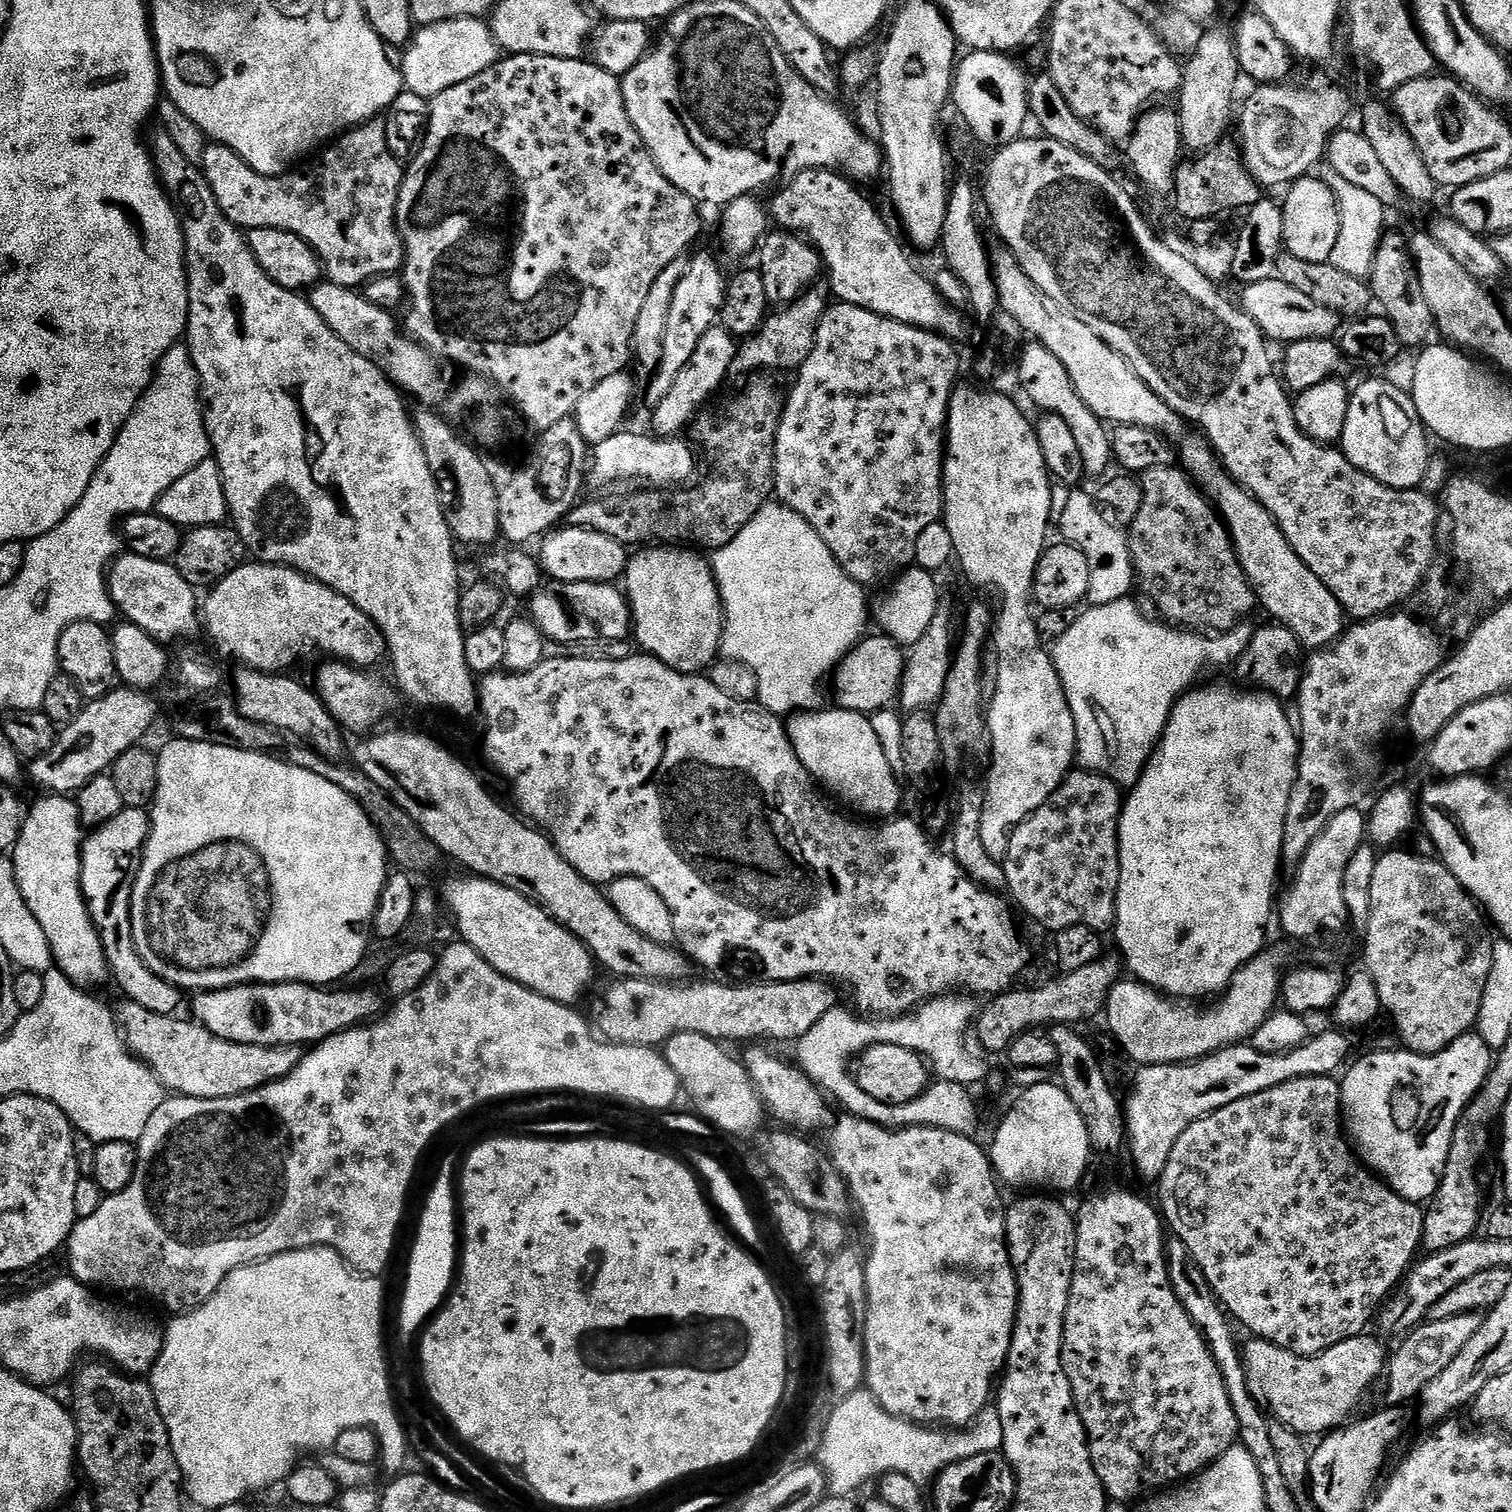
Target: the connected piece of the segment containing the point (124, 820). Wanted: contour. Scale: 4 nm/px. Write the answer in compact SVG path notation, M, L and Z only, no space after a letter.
M128 807L110 818L110 822L93 827L89 831L92 833L89 836L87 833L79 846L80 893L88 907L88 917L100 933L111 975L114 980L116 976L116 984L124 991L123 995L138 1006L146 1006L146 1010L167 1016L177 1011L181 989L157 978L156 973L140 961L132 944L132 889L129 873L133 871L134 858L141 855L144 843L148 840L149 827L150 816L145 809Z

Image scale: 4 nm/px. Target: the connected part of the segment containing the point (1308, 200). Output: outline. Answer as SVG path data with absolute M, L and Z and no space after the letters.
M1312 174L1295 181L1288 190L1288 197L1282 200L1284 209L1283 247L1292 257L1319 264L1327 263L1340 228L1340 210L1337 208L1335 194L1330 187Z

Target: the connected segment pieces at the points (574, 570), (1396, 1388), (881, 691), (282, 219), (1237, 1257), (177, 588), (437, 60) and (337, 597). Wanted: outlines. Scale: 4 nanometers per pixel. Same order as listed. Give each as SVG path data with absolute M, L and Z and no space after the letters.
M560 526L547 533L543 537L538 559L540 567L545 573L552 572L551 579L562 583L604 583L616 582L623 577L624 570L628 566L630 552L625 545L620 544L614 538L610 538L601 532L595 532L593 528L574 528L571 526Z
M1467 1312L1454 1318L1445 1320L1429 1319L1427 1322L1415 1327L1399 1341L1400 1345L1396 1348L1396 1353L1389 1355L1386 1360L1386 1375L1383 1377L1384 1384L1384 1404L1388 1406L1404 1406L1407 1400L1415 1401L1450 1362L1470 1342L1474 1336L1482 1319L1481 1313Z
M883 634L865 635L836 665L830 676L835 707L868 716L887 709L899 697L905 649Z
M383 119L367 120L364 124L360 124L358 127L345 132L343 136L331 141L331 143L323 149L323 152L324 157L322 157L321 160L313 159L311 161L313 164L310 165L305 172L289 170L282 176L263 176L255 172L242 157L238 154L234 154L234 150L230 150L225 144L212 142L205 147L202 171L204 177L208 180L210 190L214 190L214 198L218 202L222 214L226 214L226 218L230 223L235 224L236 227L241 230L270 227L274 230L293 232L298 238L304 239L316 252L320 263L323 265L323 271L331 283L342 286L343 288L356 290L368 284L369 281L375 280L376 277L391 276L399 273L404 267L404 240L400 237L400 231L396 228L396 199L398 198L400 187L404 181L405 165L392 155L390 146L386 142L386 126L384 125Z
M1332 1076L1294 1078L1290 1082L1282 1082L1282 1086L1274 1086L1274 1090L1262 1090L1262 1094L1238 1098L1238 1102L1230 1102L1230 1106L1222 1106L1222 1110L1214 1110L1206 1118L1190 1125L1186 1134L1174 1142L1168 1169L1158 1181L1160 1200L1165 1204L1162 1216L1171 1235L1186 1246L1192 1256L1192 1263L1200 1267L1206 1282L1210 1282L1216 1299L1224 1305L1225 1313L1237 1325L1245 1324L1253 1337L1268 1340L1299 1356L1317 1356L1330 1346L1338 1346L1338 1342L1346 1338L1361 1335L1367 1329L1364 1328L1367 1324L1369 1327L1380 1305L1404 1279L1422 1248L1420 1239L1424 1233L1425 1209L1419 1204L1403 1200L1385 1181L1365 1168L1345 1136L1339 1083Z
M131 554L117 555L112 561L107 573L108 593L110 598L116 604L116 611L127 623L138 626L146 630L161 644L171 645L171 640L180 640L183 636L191 634L195 628L198 628L198 592L193 588L182 574L178 574L175 563L167 560L155 560L154 558L142 558Z
M458 17L421 27L403 52L405 89L425 98L442 94L442 90L450 90L450 86L458 86L458 82L466 82L466 78L474 78L474 74L482 74L482 70L494 66L502 54L492 37L491 27L483 19L474 17Z
M246 562L217 580L206 595L202 600L202 628L208 631L217 650L260 672L283 673L311 648L317 648L324 658L361 670L375 669L375 664L385 659L380 627L366 618L350 598L311 580L296 568Z

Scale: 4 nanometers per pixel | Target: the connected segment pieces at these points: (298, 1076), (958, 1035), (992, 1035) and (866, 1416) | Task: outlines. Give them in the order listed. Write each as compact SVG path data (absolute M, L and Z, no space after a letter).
M455 942L443 953L437 955L436 965L430 974L430 978L426 978L426 982L422 982L422 986L418 986L418 990L414 994L406 994L399 997L395 1001L396 1004L392 1009L387 1009L386 1014L381 1015L375 1023L368 1022L363 1026L346 1029L344 1032L338 1032L332 1037L328 1037L319 1044L309 1047L305 1051L304 1056L300 1059L300 1064L291 1072L286 1074L286 1078L282 1078L273 1084L262 1086L253 1092L246 1094L238 1094L230 1098L218 1098L217 1100L199 1100L198 1098L190 1098L189 1096L173 1095L166 1098L158 1106L158 1110L154 1110L154 1114L150 1118L150 1122L146 1122L146 1130L141 1134L138 1143L135 1145L136 1164L133 1169L132 1180L120 1192L112 1195L105 1195L104 1201L98 1206L98 1210L94 1210L94 1214L90 1214L90 1218L85 1220L76 1220L71 1225L70 1231L66 1237L66 1252L68 1248L68 1268L67 1271L73 1278L82 1285L93 1286L97 1284L100 1288L113 1288L116 1292L141 1292L144 1296L153 1296L160 1304L165 1304L172 1311L172 1314L180 1314L185 1310L191 1310L200 1304L205 1304L210 1297L220 1288L220 1283L225 1280L230 1273L236 1268L242 1268L246 1264L254 1264L262 1260L269 1260L271 1256L280 1256L283 1252L297 1252L299 1248L312 1248L312 1240L324 1240L324 1244L336 1244L336 1248L340 1248L340 1252L344 1252L344 1256L348 1256L348 1260L352 1260L352 1264L356 1264L358 1268L368 1268L368 1272L376 1272L376 1268L380 1268L380 1264L384 1264L384 1252L388 1252L388 1244L392 1244L392 1228L396 1228L396 1216L400 1216L400 1200L404 1200L404 1184L408 1184L408 1172L412 1172L412 1160L416 1160L416 1152L420 1152L420 1144L424 1144L424 1140L428 1140L428 1136L432 1136L432 1132L436 1132L436 1128L440 1128L440 1124L444 1124L444 1120L453 1120L459 1116L469 1115L479 1106L487 1105L488 1099L497 1096L503 1092L523 1091L532 1088L551 1088L564 1085L570 1090L588 1089L589 1092L612 1093L612 1095L628 1096L629 1099L640 1100L641 1103L649 1105L666 1105L672 1100L673 1092L681 1089L680 1079L669 1064L664 1060L663 1055L655 1047L643 1048L642 1046L630 1046L629 1044L614 1044L603 1038L598 1038L597 1033L590 1027L589 1021L583 1015L579 1016L575 1011L575 1007L567 1004L560 1004L557 1000L546 998L542 994L538 994L534 990L530 990L526 986L522 986L518 982L514 982L510 978L506 978L502 974L498 974L498 970L494 970L494 966L490 966L490 962L486 962L486 958L482 958L482 954L478 954L478 950L474 950L469 944L463 942Z
M945 994L921 1004L919 1008L909 1012L906 1018L861 1018L855 1011L847 1012L843 1006L834 1007L818 1022L814 1022L814 1026L810 1026L810 1030L806 1030L806 1034L802 1034L802 1038L795 1045L796 1056L800 1059L798 1067L801 1072L810 1077L821 1092L827 1094L833 1101L836 1099L844 1107L843 1111L847 1115L853 1116L855 1112L860 1112L857 1117L860 1120L864 1119L864 1112L868 1112L868 1108L876 1108L876 1104L872 1104L870 1094L866 1094L858 1086L855 1075L850 1071L850 1065L855 1057L875 1044L897 1044L903 1048L910 1048L923 1056L935 1071L936 1068L940 1071L938 1076L941 1081L975 1086L974 1084L979 1080L981 1083L987 1077L990 1068L980 1060L968 1060L968 1048L964 1045L964 1035L967 1032L969 1035L970 1025L974 1020L974 1008L972 1012L972 1004L968 1000L971 999L964 994Z
M1101 958L1073 972L1060 974L1057 980L1048 980L1041 988L1013 987L998 996L991 997L984 1009L979 1009L974 1020L974 1036L988 1052L1007 1053L1010 1042L1024 1032L1044 1030L1054 1024L1080 1026L1083 1020L1101 1015L1108 992L1121 979L1122 968L1115 959Z
M866 1388L839 1399L825 1426L817 1446L816 1463L823 1470L828 1492L833 1496L853 1495L866 1482L879 1479L882 1472L872 1465L872 1459L892 1460L893 1472L914 1474L917 1485L927 1487L941 1470L954 1462L972 1458L975 1454L999 1451L1004 1445L1001 1416L995 1407L980 1412L979 1418L964 1430L945 1430L918 1425L910 1420L890 1415L876 1403Z

